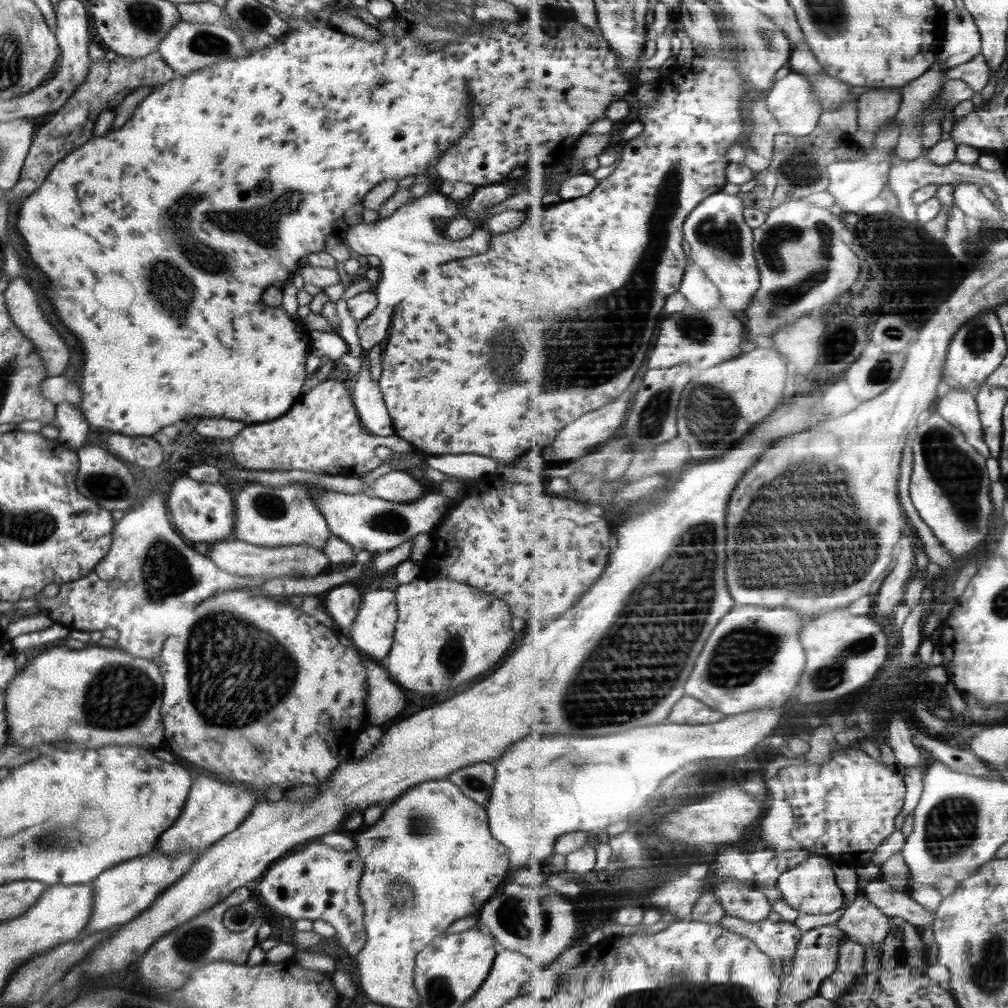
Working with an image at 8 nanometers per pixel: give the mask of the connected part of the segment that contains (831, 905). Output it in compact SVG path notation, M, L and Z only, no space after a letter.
M814 856L810 862L804 862L804 864L785 872L780 877L778 887L782 891L783 899L802 913L828 915L838 912L846 906L846 892L838 886L832 864L822 856Z

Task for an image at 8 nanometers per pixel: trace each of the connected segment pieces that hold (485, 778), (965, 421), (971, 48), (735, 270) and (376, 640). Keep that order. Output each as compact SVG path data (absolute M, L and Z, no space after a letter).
M480 762L480 764L474 764L474 766L467 766L454 771L448 775L448 780L452 780L456 786L459 786L462 794L485 807L495 776L494 764Z
M964 387L952 388L940 399L936 412L943 414L952 424L963 430L968 441L987 459L992 457L975 392Z
M966 6L964 9L956 7L948 13L947 38L943 48L937 64L942 64L948 71L974 60L983 53L982 32L976 18Z
M719 191L700 203L685 225L686 239L691 246L690 259L700 265L720 288L724 296L722 307L744 313L762 284L762 271L754 252L754 229L744 220L742 194Z
M366 592L352 624L352 642L364 654L380 660L392 648L396 622L395 592Z

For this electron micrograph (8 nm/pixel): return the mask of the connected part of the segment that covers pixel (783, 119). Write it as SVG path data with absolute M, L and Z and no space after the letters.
M797 71L776 81L765 102L772 115L782 124L782 133L794 136L812 134L824 114L809 75Z

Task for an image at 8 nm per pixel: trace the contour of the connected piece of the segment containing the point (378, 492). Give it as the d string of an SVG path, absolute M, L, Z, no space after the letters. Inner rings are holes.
M393 470L370 483L372 496L386 501L408 503L420 499L428 491L408 471Z

